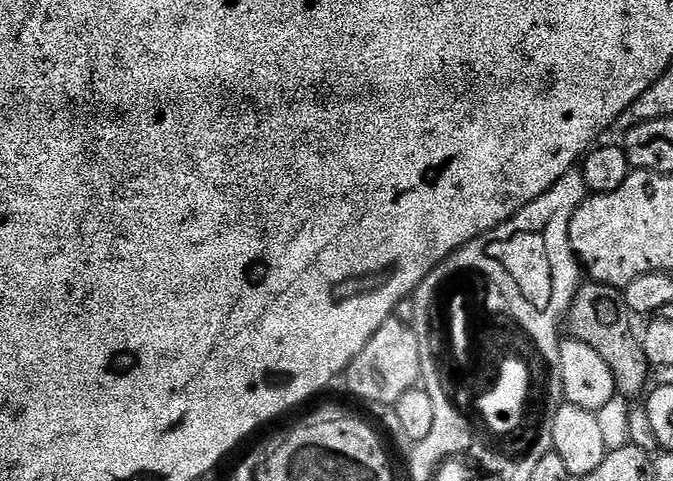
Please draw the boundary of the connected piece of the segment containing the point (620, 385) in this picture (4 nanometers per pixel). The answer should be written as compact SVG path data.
M588 282L581 285L572 305L567 312L567 332L573 339L585 342L588 346L598 350L602 360L610 366L611 373L615 376L617 395L628 402L634 402L640 394L647 391L648 376L652 374L652 367L642 350L639 335L632 332L630 322L632 314L625 306L621 291L612 285Z

